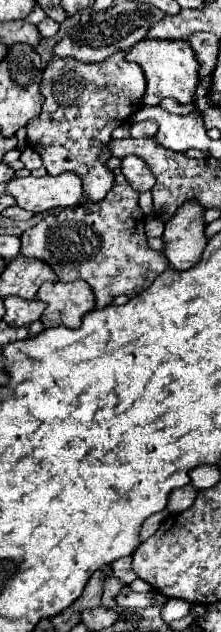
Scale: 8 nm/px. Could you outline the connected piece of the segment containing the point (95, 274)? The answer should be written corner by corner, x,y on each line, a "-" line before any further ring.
128,182
114,186
100,202
86,202
76,208
48,214
42,222
26,230
20,240
20,254
48,264
60,282
84,280
96,296
96,308
110,306
110,302
120,294
140,294
168,268
166,256
146,244
144,214
138,206
138,192
132,190

